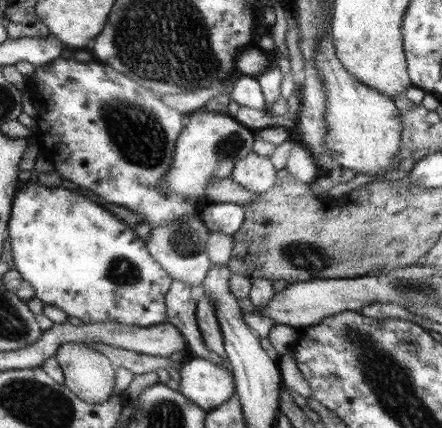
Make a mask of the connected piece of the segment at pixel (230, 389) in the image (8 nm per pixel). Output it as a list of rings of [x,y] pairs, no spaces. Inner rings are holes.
[[[186,357],[179,373],[179,392],[206,411],[227,403],[236,393],[232,373],[212,361]]]

